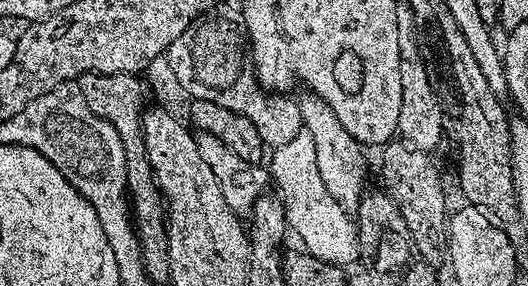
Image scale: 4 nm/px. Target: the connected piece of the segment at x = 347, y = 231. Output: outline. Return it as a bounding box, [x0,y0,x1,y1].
[267,129,359,268]

